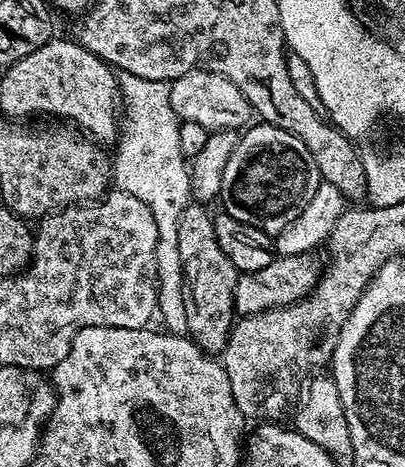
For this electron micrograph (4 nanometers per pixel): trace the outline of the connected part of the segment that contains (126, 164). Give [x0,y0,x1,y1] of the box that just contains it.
[112,73,191,332]

